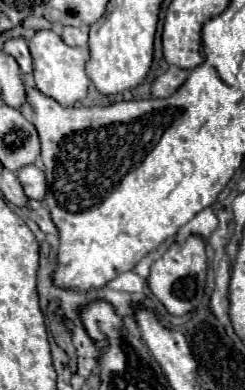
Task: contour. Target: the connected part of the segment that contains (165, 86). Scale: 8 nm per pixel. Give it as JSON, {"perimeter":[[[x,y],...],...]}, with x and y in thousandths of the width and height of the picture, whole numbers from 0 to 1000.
{"perimeter":[[[698,167],[665,192],[649,192],[633,203],[633,213],[616,223],[624,249],[698,249],[755,213],[763,197],[771,197],[771,182],[763,177],[739,177],[739,172]]]}

